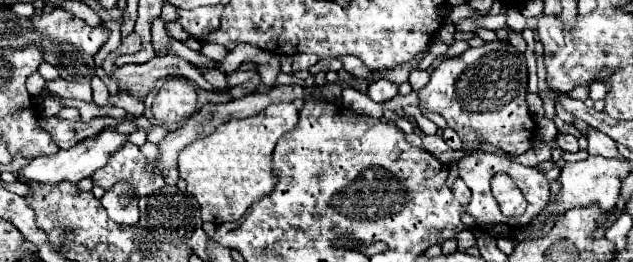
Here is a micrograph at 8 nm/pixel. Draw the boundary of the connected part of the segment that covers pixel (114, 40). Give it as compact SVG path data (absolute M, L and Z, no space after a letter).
M111 20L103 24L109 30L109 38L97 53L97 57L102 61L121 43L121 22L119 20Z

